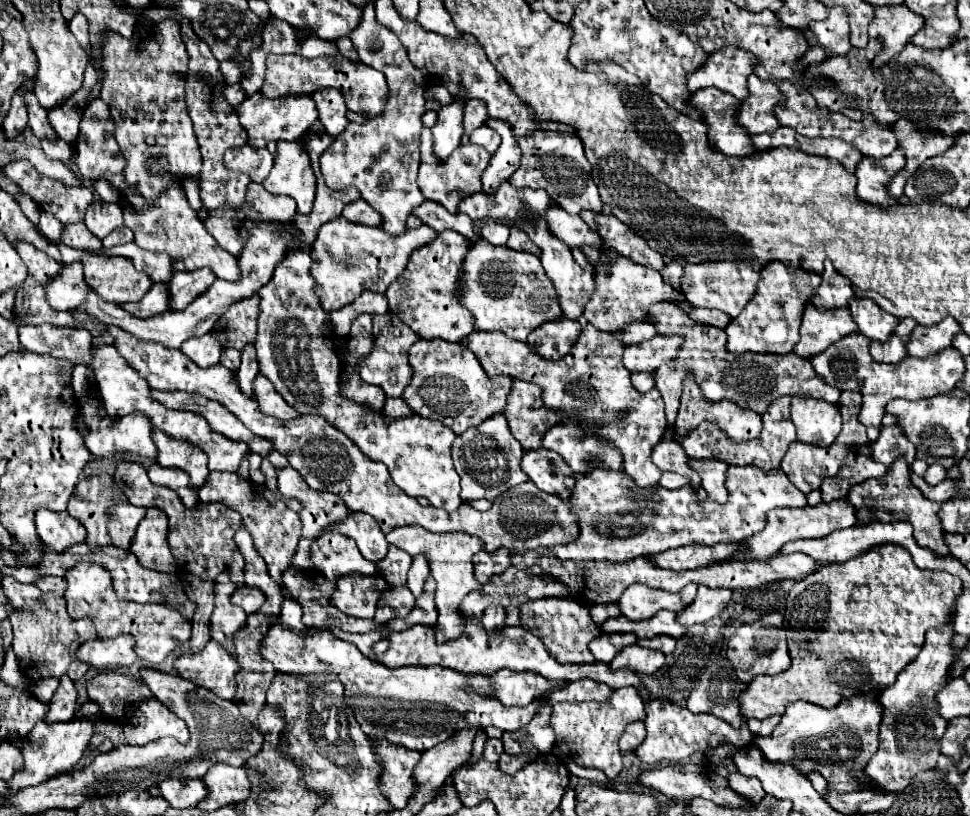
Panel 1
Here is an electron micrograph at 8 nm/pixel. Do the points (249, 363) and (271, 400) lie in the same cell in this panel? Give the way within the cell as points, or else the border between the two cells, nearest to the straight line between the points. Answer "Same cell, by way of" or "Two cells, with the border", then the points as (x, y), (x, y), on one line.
Two cells, with the border (256, 399), (256, 394), (254, 391), (254, 381), (260, 373)

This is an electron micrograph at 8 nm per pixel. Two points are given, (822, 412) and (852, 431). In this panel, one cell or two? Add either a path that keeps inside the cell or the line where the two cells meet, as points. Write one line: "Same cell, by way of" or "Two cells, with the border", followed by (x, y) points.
Two cells, with the border (797, 440), (808, 445), (822, 447), (834, 445), (842, 430), (842, 416), (836, 405)

